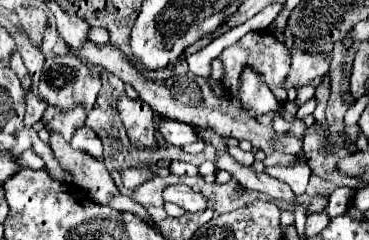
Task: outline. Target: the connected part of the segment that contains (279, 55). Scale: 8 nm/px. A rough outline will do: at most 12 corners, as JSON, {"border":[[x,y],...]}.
{"border":[[269,30],[225,48],[223,88],[237,96],[253,68],[277,100],[287,100],[291,54]]}

